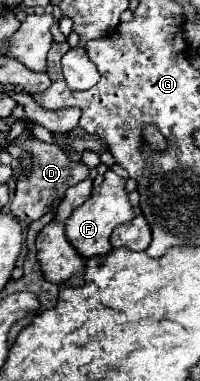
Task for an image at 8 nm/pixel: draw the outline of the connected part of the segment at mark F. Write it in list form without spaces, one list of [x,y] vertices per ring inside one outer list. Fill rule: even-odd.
[[[108,169],[105,172],[105,182],[99,188],[95,188],[91,198],[85,204],[81,204],[79,208],[75,208],[73,214],[65,220],[65,236],[75,246],[79,256],[83,256],[87,260],[89,258],[103,260],[103,256],[111,250],[109,236],[111,236],[113,228],[133,220],[135,214],[127,200],[127,192],[123,188],[123,184],[125,184],[125,180],[121,176],[117,176],[113,170]]]

